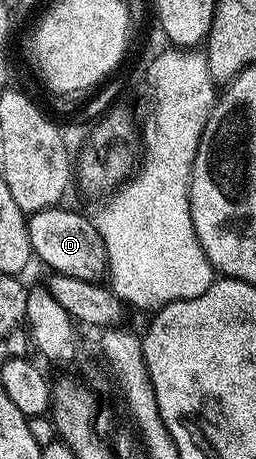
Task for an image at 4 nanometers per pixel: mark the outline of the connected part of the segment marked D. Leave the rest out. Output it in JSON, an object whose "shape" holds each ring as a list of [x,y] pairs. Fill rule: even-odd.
{"shape":[[[65,206],[47,208],[33,212],[27,217],[28,237],[32,255],[41,260],[53,273],[100,282],[108,274],[108,255],[104,239],[91,219],[87,220],[80,212],[71,212]]]}

